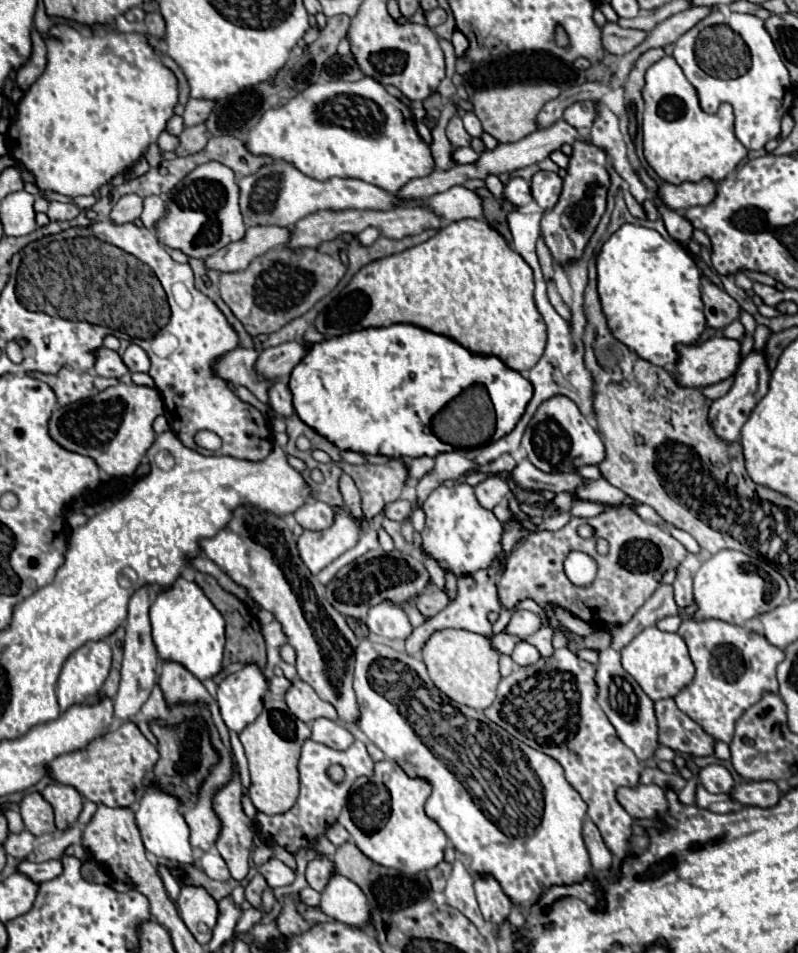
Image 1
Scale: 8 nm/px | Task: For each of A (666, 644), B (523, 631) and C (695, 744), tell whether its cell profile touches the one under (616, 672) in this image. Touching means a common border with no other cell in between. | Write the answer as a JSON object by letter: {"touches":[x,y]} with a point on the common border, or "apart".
{"A":{"touches":[632,678]},"B":"apart","C":{"touches":[657,723]}}

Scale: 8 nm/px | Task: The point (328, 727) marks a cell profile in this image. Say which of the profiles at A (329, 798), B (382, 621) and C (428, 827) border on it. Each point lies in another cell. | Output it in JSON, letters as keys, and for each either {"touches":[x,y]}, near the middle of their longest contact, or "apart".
{"A":{"touches":[332,747]},"B":"apart","C":"apart"}

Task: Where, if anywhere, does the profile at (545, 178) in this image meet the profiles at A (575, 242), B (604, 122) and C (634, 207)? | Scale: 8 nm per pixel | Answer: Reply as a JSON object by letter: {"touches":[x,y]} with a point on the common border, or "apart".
{"A":{"touches":[558,197]},"B":"apart","C":"apart"}

